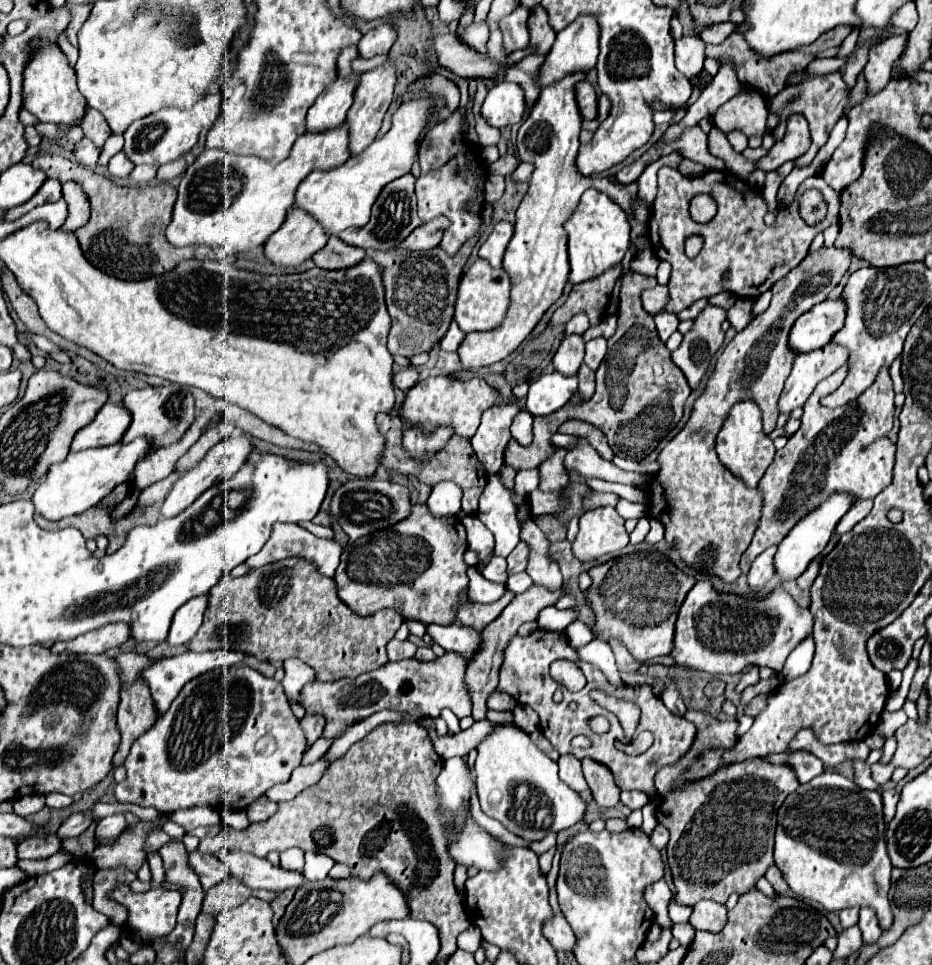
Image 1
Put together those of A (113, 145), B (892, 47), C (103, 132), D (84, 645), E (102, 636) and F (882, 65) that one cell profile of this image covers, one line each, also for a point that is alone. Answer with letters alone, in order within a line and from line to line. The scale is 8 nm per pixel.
A
B F
C
D E

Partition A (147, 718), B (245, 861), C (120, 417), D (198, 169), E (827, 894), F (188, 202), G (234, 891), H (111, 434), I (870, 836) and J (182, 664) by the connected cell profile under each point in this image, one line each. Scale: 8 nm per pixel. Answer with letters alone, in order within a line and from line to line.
A
B
C H
D F
E I
G
J

